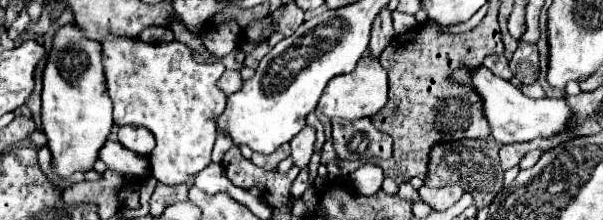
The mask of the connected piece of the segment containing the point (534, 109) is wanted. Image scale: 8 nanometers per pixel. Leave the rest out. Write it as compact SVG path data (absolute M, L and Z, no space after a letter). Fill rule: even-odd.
M485 66L479 70L457 70L453 74L455 80L471 84L475 92L483 98L483 112L491 126L491 136L501 144L513 144L513 142L527 142L533 138L551 138L555 134L563 134L569 130L569 122L573 118L571 108L567 106L565 98L541 98L533 100L521 94L519 88L515 88L511 82L495 76Z

